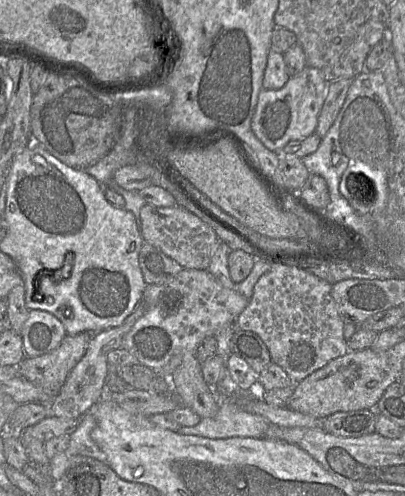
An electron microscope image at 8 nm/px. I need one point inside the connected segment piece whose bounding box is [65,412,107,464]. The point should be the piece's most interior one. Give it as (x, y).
(80, 442)

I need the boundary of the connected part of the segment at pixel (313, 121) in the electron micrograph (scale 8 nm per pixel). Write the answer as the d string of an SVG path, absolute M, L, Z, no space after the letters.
M307 65L298 74L290 76L282 88L263 88L251 119L251 129L256 137L268 149L281 152L290 141L301 140L315 133L328 84L319 69Z

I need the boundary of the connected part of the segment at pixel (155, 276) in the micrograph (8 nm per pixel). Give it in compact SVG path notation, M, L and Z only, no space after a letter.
M145 240L139 253L139 264L146 284L162 284L183 269L179 263Z

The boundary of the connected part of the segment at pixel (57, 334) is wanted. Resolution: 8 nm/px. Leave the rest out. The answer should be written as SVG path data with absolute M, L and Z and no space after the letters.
M30 310L20 334L25 356L37 357L56 349L66 336L66 330L52 313Z

